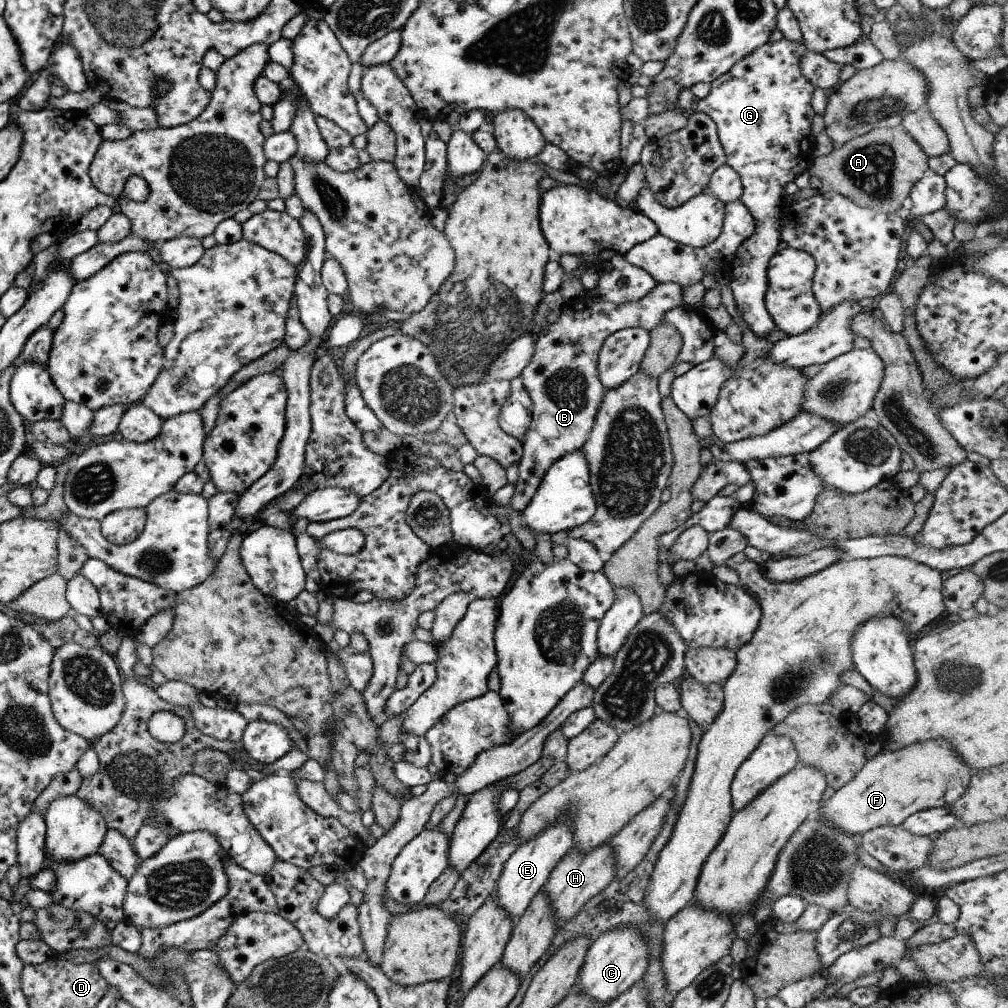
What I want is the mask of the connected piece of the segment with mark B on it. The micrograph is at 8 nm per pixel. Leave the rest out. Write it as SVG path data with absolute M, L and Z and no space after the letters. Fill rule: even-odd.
M658 283L650 290L648 295L640 300L620 304L604 301L602 298L594 297L591 293L585 291L579 298L580 304L582 304L580 308L567 303L562 308L557 322L546 323L541 329L537 329L532 358L519 376L520 380L523 380L532 401L532 418L522 442L523 455L518 464L518 480L515 483L514 496L510 500L513 509L522 512L530 504L541 480L552 464L572 451L580 451L588 440L590 431L594 426L596 413L602 404L606 391L605 386L600 382L597 367L599 352L606 338L627 327L642 327L644 330L650 331L658 326L664 322L664 315L669 310L684 304L683 288L678 283Z

